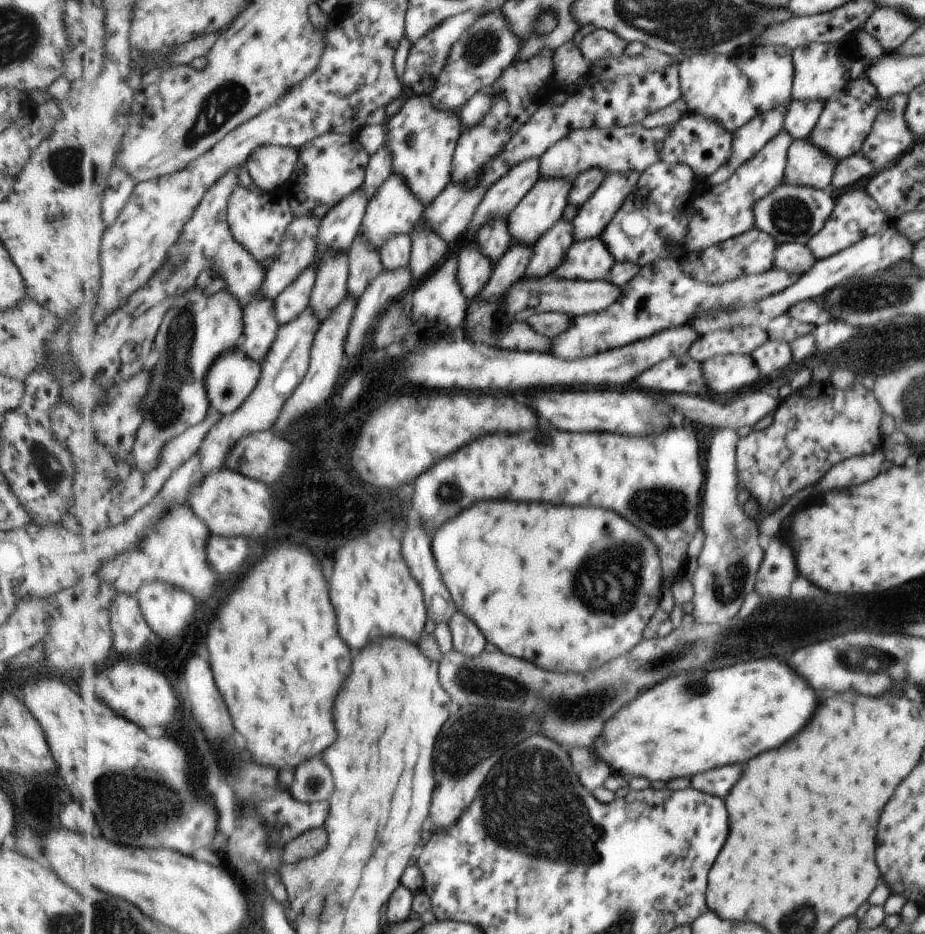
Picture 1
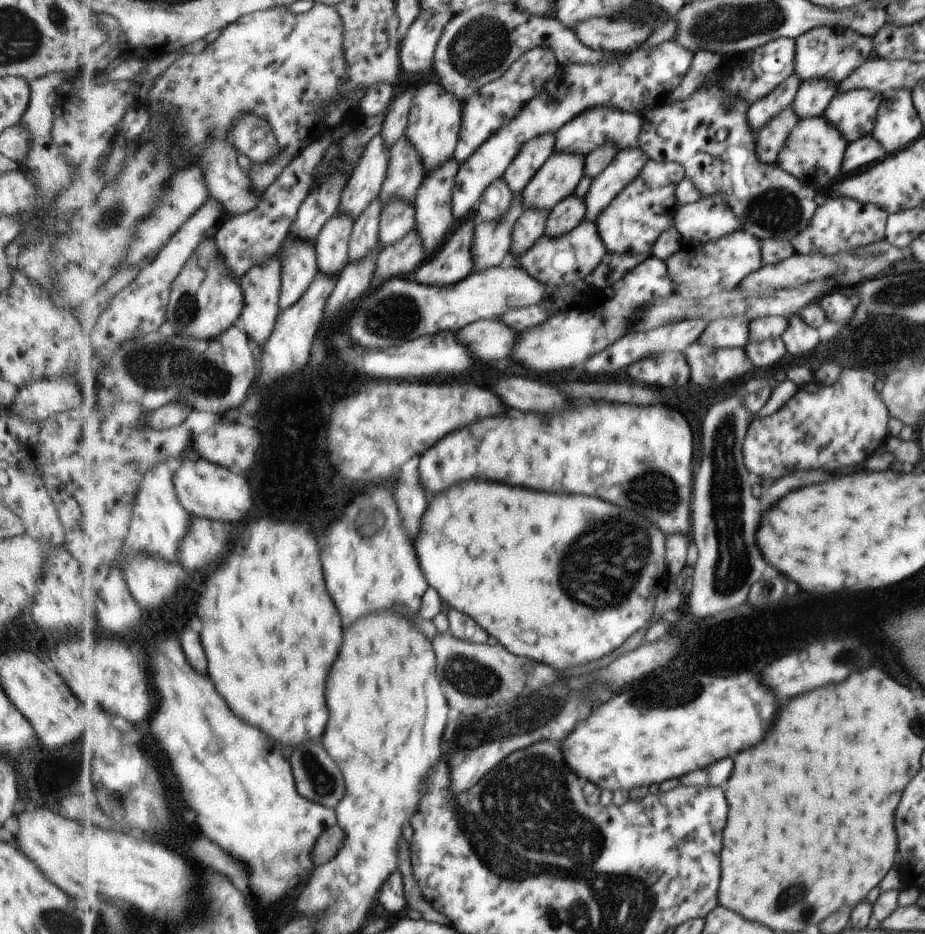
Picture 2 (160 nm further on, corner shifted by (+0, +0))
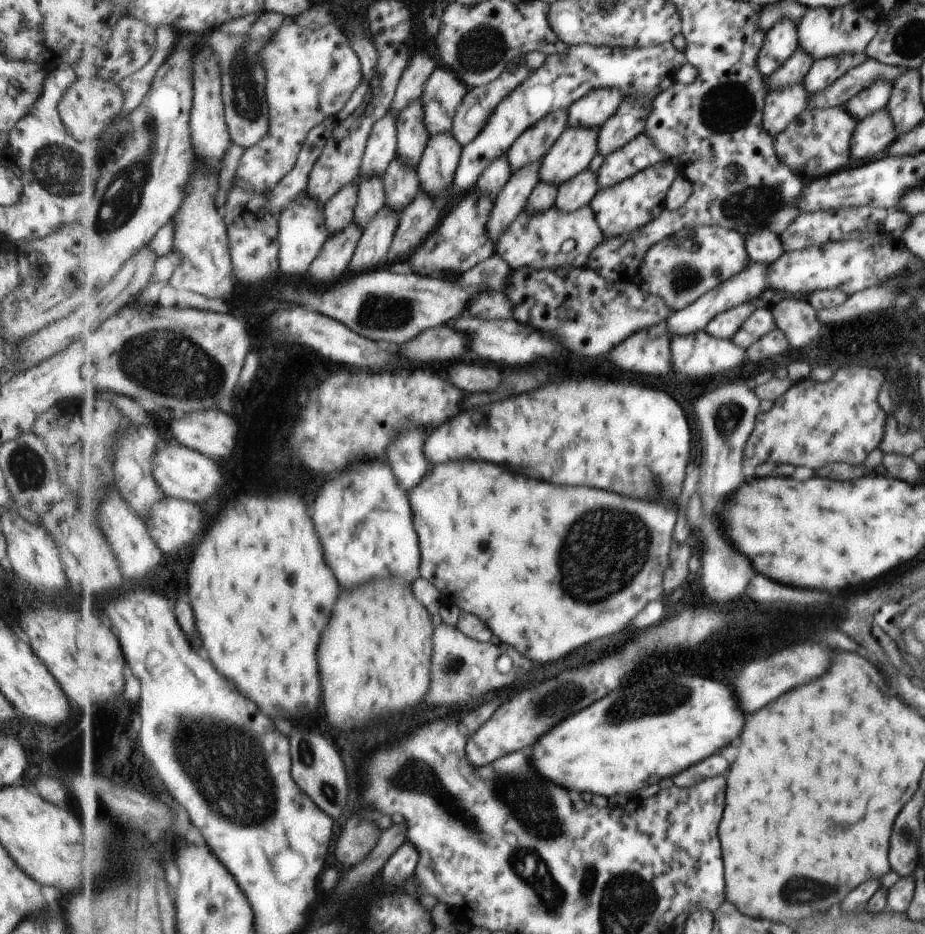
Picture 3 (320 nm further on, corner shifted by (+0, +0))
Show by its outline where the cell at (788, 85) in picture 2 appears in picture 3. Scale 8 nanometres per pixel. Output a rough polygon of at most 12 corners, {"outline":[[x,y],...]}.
{"outline":[[795,50],[765,80],[766,92],[802,83],[813,60]]}

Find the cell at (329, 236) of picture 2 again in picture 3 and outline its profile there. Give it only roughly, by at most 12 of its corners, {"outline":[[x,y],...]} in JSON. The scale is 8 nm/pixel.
{"outline":[[357,181],[347,183],[325,206],[330,236],[354,221]]}

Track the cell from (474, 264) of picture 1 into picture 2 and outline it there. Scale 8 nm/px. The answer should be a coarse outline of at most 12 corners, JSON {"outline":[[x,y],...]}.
{"outline":[[521,194],[504,219],[477,219],[477,270],[509,260]]}

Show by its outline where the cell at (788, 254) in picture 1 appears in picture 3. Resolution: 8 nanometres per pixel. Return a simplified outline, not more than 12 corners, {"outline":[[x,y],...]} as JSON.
{"outline":[[770,230],[745,235],[749,262],[770,265],[784,252]]}

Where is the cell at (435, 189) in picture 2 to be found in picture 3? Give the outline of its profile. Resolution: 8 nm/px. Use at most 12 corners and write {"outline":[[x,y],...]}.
{"outline":[[428,138],[417,166],[421,191],[441,196],[455,180],[461,144]]}

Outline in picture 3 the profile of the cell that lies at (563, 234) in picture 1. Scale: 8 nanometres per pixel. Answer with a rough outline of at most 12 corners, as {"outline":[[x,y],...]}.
{"outline":[[584,170],[559,186],[555,206],[565,212],[591,204],[598,171]]}

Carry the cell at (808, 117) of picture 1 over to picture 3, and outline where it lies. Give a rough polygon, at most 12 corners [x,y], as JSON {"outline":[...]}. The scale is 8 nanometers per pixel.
{"outline":[[865,54],[814,60],[802,81],[806,96],[819,94]]}

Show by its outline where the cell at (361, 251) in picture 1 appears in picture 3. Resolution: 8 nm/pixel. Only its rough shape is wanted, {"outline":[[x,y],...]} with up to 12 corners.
{"outline":[[383,177],[358,185],[355,222],[363,229],[386,206]]}

